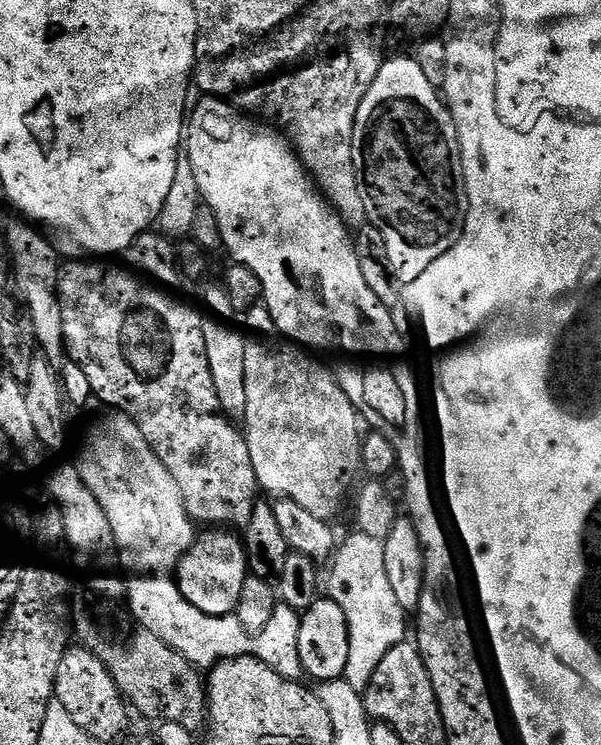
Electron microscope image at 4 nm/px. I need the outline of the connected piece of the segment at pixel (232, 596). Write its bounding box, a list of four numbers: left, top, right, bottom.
[174,530,248,616]

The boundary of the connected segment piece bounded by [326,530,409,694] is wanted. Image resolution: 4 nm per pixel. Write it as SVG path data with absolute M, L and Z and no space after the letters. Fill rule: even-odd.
M356 530L353 536L343 537L334 554L332 577L326 584L332 587L331 595L339 600L348 615L348 629L352 631L350 658L346 662L343 679L364 694L374 678L378 664L386 658L394 646L409 635L406 609L398 602L394 586L390 586L390 574L386 574L384 541L370 538L370 534ZM336 560L336 561L335 561ZM408 632L408 634L407 634Z

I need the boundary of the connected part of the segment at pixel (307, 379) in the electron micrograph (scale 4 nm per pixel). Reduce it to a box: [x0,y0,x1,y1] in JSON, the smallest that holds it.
[242,339,362,522]

